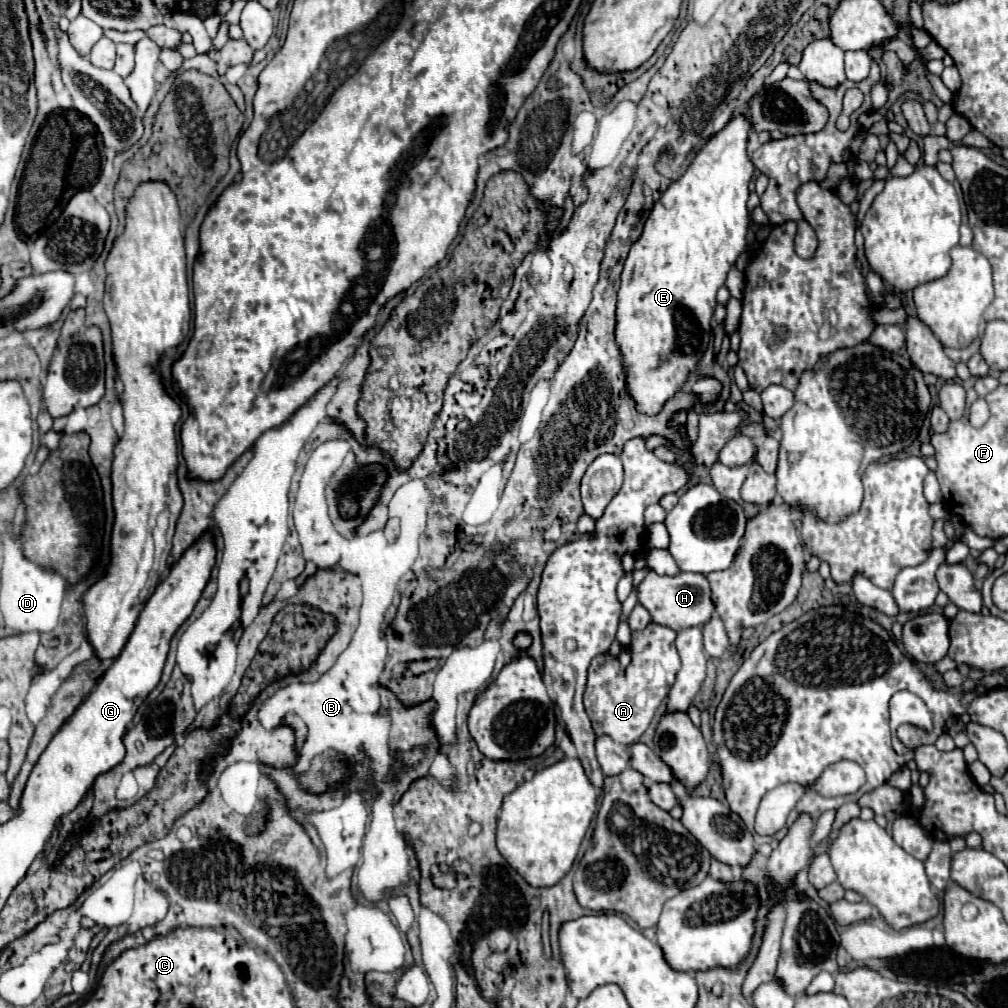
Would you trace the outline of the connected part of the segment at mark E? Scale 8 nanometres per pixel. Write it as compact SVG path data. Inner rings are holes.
M738 116L738 118L730 120L724 126L724 130L720 130L718 134L714 134L706 142L706 146L696 154L696 158L692 160L692 164L684 172L684 176L680 180L672 182L670 188L662 194L662 198L654 204L650 216L646 218L642 236L632 244L630 254L628 254L628 258L624 262L624 270L622 270L622 276L620 276L622 284L620 284L620 290L618 290L618 304L616 304L616 330L614 330L614 334L616 334L616 344L620 346L620 354L622 354L622 362L624 362L628 394L634 400L636 410L642 412L642 414L656 416L664 408L666 400L670 400L684 386L688 374L694 372L694 368L698 366L698 360L706 352L708 340L710 340L710 322L712 322L712 314L714 314L714 308L716 308L716 292L724 284L726 274L736 264L738 256L746 250L746 234L748 234L748 210L746 210L746 202L748 202L748 194L750 194L748 184L750 184L752 174L754 174L754 164L752 164L750 154L748 154L748 136L750 136L750 132L752 132L752 126L750 126L748 118Z

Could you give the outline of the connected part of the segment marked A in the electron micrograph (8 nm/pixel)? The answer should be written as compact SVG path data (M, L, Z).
M650 622L644 630L632 632L632 662L626 672L620 670L618 658L610 656L608 652L592 660L588 670L588 686L584 692L584 706L596 736L608 734L624 746L638 742L638 738L652 722L658 706L668 696L676 672L680 670L680 656L676 652L674 640L676 632L672 628Z

